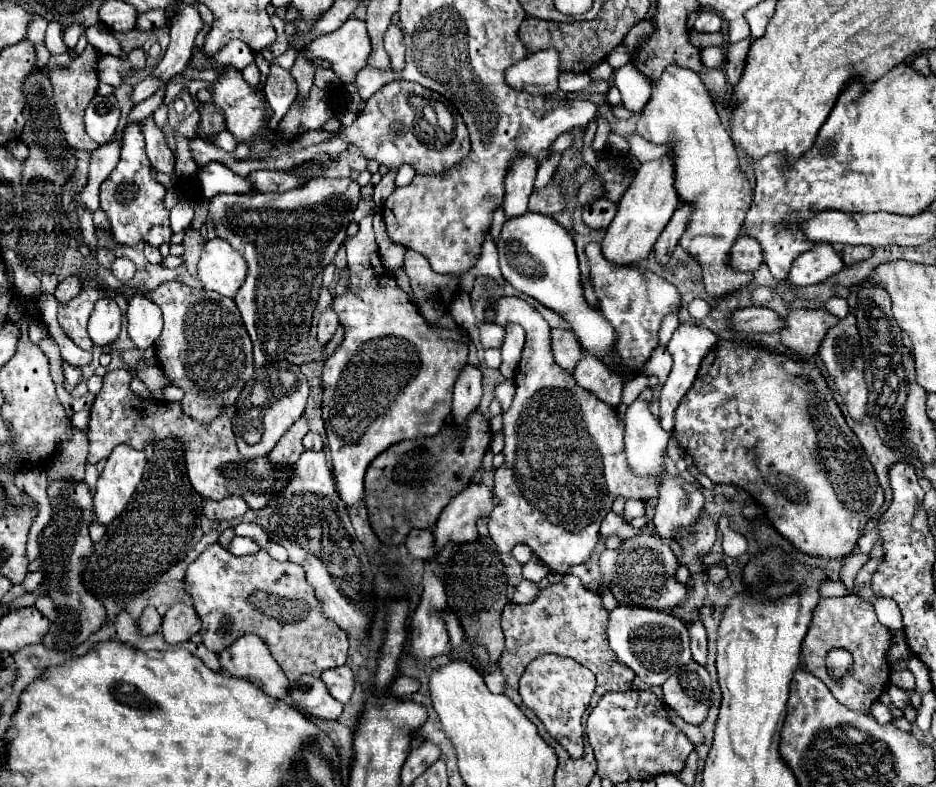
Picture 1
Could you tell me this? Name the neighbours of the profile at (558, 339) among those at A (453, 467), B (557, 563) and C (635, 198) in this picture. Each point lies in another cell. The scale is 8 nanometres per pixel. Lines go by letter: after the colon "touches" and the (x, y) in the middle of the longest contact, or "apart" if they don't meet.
A: apart
B: touches (553, 356)
C: apart

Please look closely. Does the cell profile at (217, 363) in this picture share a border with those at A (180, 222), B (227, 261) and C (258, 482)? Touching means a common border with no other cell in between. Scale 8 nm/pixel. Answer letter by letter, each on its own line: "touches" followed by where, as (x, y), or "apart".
A: apart
B: touches (219, 293)
C: touches (197, 420)

